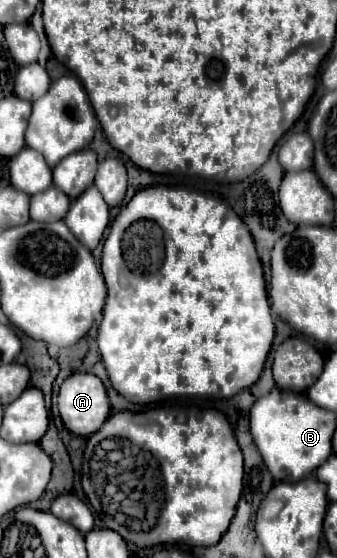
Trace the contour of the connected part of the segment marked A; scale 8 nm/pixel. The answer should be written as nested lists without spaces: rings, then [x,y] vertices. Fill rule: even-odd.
[[[73,373],[59,389],[59,413],[75,435],[95,433],[109,417],[109,399],[101,379],[93,373]]]

